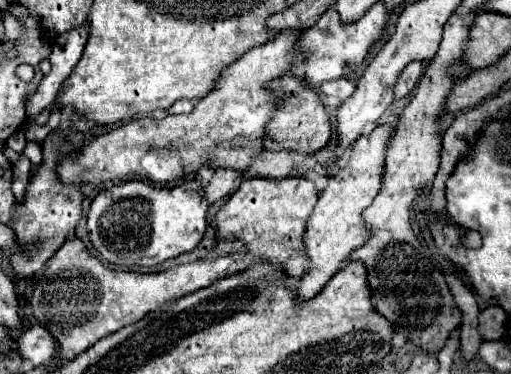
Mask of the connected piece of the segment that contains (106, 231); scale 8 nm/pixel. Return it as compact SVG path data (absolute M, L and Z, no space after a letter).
M126 180L114 184L112 188L104 188L90 204L88 212L88 236L94 248L102 254L104 260L118 266L156 266L164 260L186 254L198 246L206 232L206 210L208 200L198 188L154 188L144 180Z

